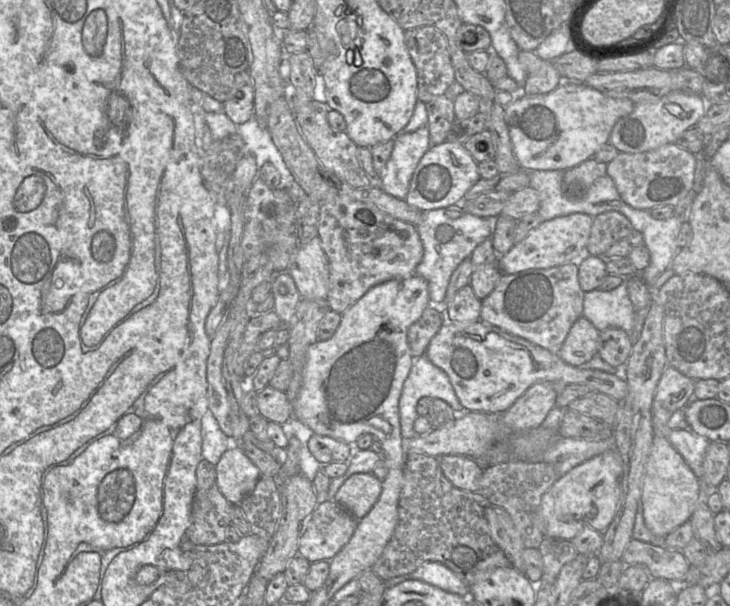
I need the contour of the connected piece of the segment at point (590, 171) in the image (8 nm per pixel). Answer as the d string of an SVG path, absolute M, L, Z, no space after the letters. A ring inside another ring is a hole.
M590 158L563 172L562 192L569 199L582 198L595 180L607 174L607 163Z

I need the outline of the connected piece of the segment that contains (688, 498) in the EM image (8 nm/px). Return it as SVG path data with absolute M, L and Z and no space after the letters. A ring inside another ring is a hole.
M654 434L647 458L641 503L647 528L656 536L666 537L677 527L689 521L696 503L701 499L701 484L681 454L665 434Z

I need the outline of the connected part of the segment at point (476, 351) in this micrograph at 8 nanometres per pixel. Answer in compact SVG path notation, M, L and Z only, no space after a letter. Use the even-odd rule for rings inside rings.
M482 320L470 323L445 321L431 339L425 355L447 374L458 400L468 411L502 414L531 385L543 381L583 384L616 401L622 401L628 393L627 383L620 371L608 373L569 365L557 353Z

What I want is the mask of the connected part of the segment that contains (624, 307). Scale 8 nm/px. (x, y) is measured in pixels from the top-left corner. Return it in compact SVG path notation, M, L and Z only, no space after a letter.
M627 280L610 291L594 289L585 292L582 316L599 331L620 328L632 339L635 309L628 295Z

